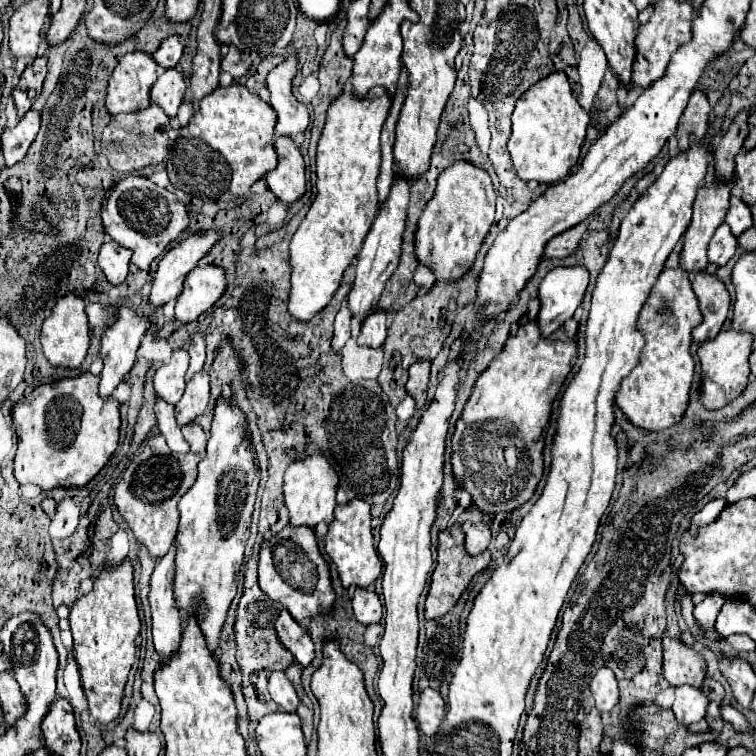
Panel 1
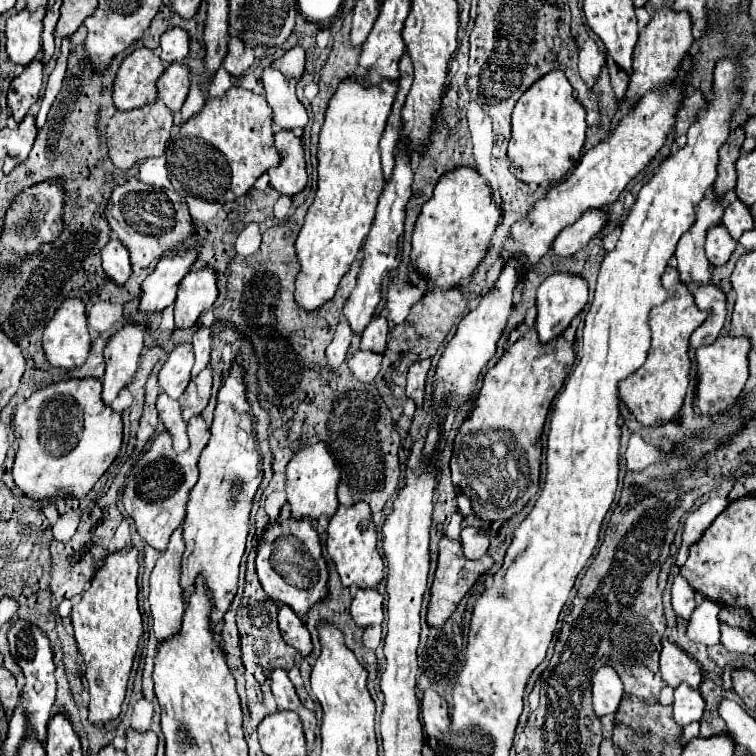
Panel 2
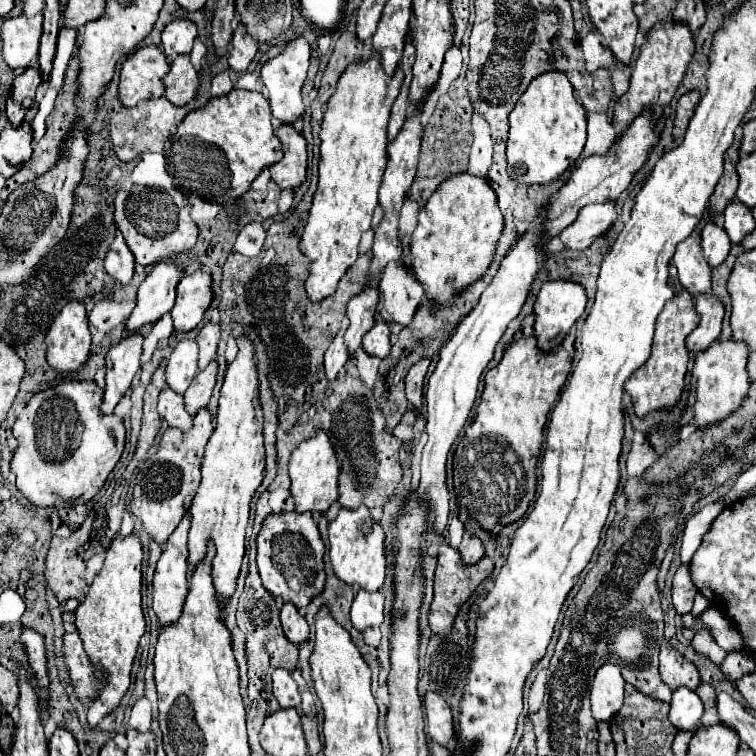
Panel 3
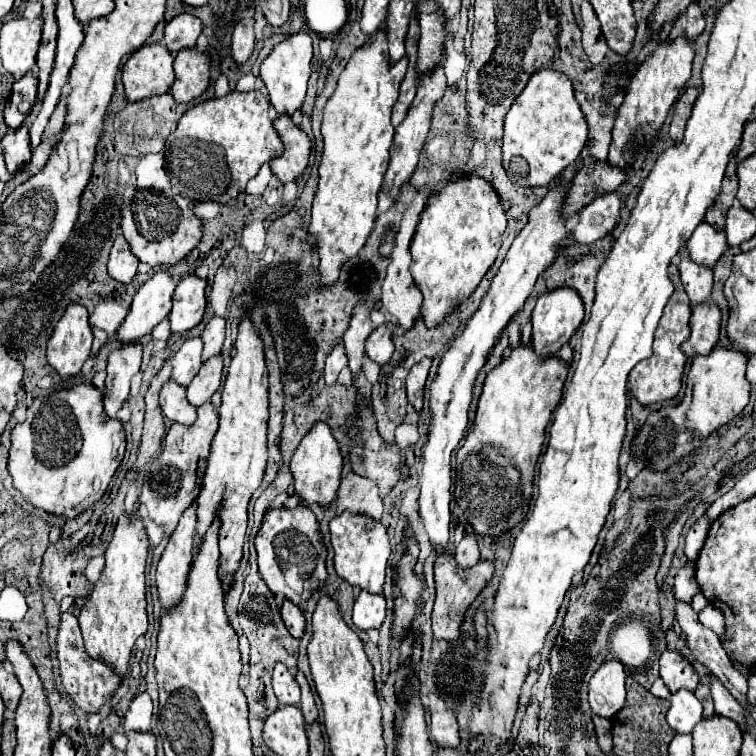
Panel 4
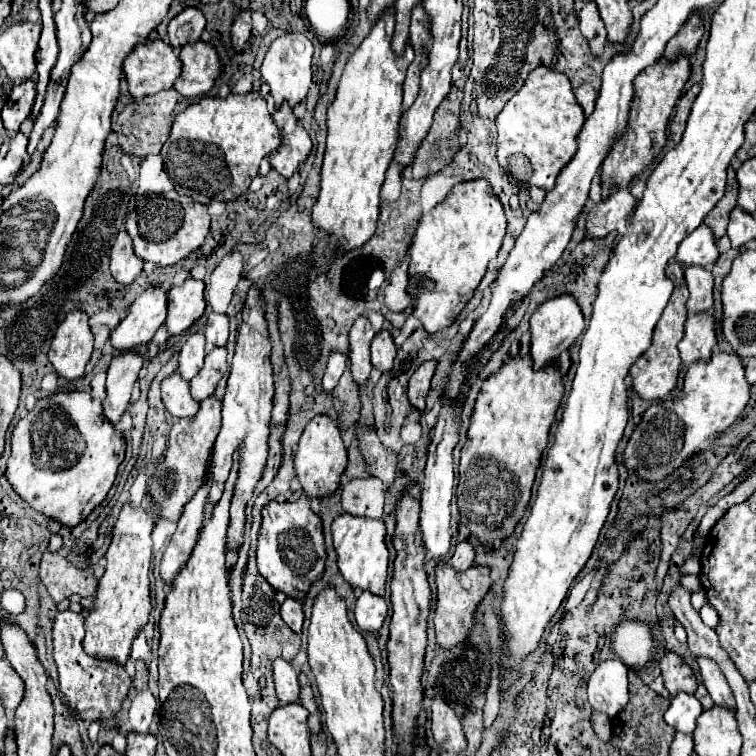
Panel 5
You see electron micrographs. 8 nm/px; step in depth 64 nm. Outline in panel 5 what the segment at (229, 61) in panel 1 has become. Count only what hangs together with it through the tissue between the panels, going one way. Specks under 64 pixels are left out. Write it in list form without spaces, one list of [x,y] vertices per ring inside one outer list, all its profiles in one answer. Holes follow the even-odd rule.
[[[238,10],[236,18],[232,22],[232,28],[230,28],[234,50],[240,52],[246,48],[250,32],[252,32],[252,10]]]

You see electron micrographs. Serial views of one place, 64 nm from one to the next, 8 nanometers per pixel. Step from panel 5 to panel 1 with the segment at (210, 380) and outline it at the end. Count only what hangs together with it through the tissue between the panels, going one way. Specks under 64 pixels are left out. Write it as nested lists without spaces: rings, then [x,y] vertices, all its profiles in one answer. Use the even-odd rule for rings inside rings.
[[[206,370],[192,376],[186,384],[186,392],[176,404],[176,420],[178,424],[188,424],[196,416],[200,416],[210,400],[210,376]]]

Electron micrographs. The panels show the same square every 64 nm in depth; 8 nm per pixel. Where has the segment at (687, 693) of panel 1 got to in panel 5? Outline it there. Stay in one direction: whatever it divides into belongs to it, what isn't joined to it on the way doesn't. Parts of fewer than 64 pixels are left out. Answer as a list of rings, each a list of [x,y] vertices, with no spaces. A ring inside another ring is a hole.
[[[678,692],[678,696],[672,698],[670,708],[664,714],[664,720],[682,734],[692,734],[696,728],[696,720],[702,714],[702,704],[696,700],[694,694]]]

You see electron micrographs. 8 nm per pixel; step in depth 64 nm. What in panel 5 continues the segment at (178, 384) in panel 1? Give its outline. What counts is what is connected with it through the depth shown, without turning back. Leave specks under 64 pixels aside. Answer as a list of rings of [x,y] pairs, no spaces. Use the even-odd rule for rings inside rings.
[[[196,332],[182,346],[180,358],[178,358],[178,372],[182,374],[184,380],[192,380],[200,372],[200,368],[204,364],[204,356],[206,356],[204,344],[206,344],[204,334],[202,332]]]

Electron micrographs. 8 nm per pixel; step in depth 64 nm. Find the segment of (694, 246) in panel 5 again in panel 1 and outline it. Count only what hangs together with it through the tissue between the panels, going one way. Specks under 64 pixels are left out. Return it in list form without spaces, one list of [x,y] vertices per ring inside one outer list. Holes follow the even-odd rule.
[[[720,224],[708,244],[708,260],[714,264],[714,266],[724,266],[736,252],[738,248],[738,242],[736,238],[732,236],[728,224]]]

